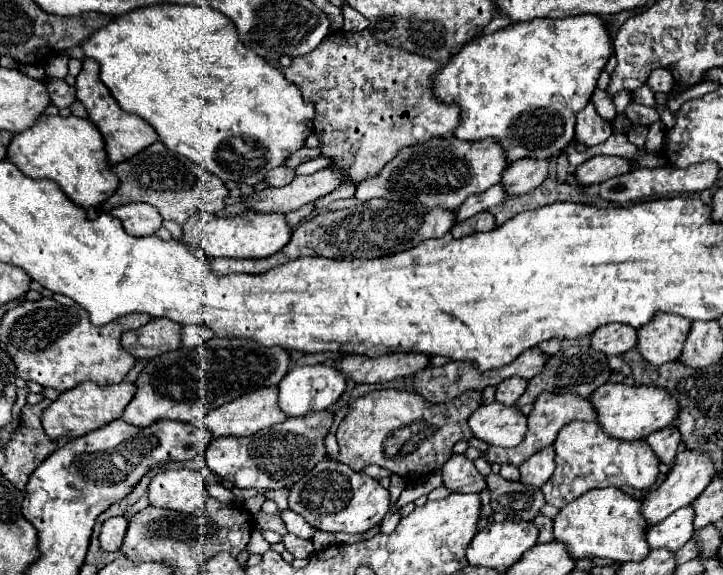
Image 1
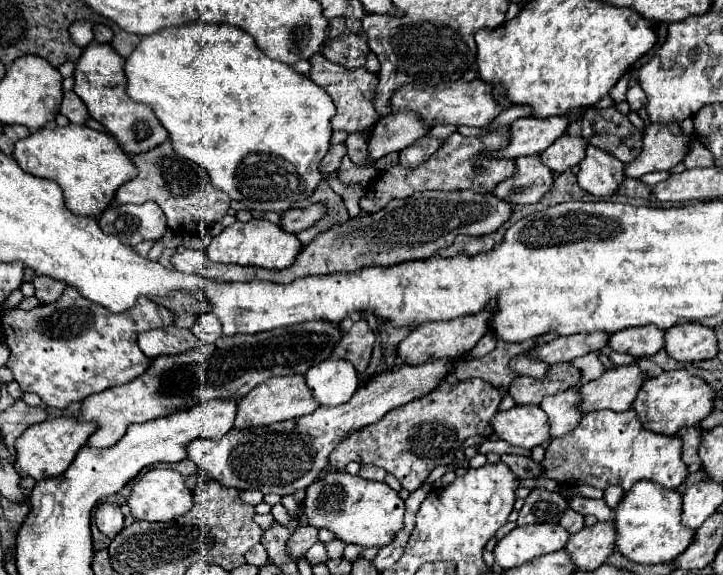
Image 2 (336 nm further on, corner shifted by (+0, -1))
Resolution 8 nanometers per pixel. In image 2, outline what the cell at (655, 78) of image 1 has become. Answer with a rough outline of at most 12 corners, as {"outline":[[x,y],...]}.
{"outline":[[639,85],[627,91],[629,109],[639,111],[647,103]]}

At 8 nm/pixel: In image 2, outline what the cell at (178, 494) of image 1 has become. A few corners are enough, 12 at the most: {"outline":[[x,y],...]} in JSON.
{"outline":[[173,469],[147,471],[127,499],[137,521],[171,521],[193,507]]}

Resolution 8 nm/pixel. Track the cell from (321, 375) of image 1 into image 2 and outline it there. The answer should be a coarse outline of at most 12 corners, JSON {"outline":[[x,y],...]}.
{"outline":[[325,359],[305,373],[327,407],[347,403],[359,387],[355,367]]}

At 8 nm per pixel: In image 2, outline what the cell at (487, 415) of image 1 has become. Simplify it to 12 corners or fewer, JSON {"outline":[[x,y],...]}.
{"outline":[[541,407],[497,411],[497,437],[533,449],[551,439]]}

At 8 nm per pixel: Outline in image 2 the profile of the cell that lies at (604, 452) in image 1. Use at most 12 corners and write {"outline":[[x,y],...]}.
{"outline":[[633,409],[587,413],[551,439],[541,477],[629,491],[677,489],[679,437]]}

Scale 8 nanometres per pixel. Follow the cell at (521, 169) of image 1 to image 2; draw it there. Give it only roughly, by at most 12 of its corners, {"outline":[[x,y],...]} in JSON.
{"outline":[[565,133],[541,153],[553,173],[583,161],[587,143]]}

